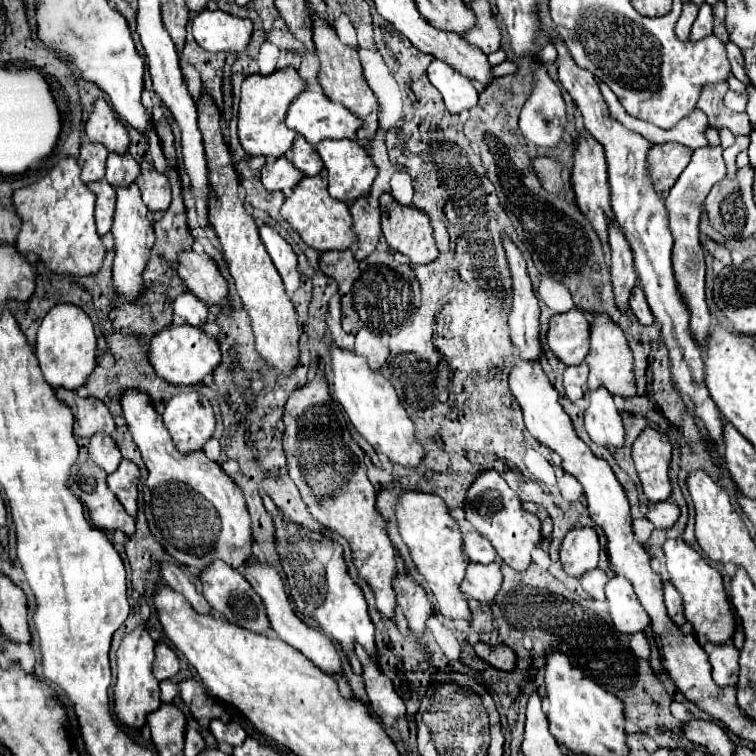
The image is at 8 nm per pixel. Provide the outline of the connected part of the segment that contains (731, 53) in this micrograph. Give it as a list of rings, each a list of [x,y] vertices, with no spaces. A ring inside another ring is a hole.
[[[727,42],[725,48],[727,48],[727,56],[729,56],[729,60],[731,60],[733,76],[735,76],[737,80],[741,80],[741,82],[747,86],[749,80],[747,80],[747,72],[745,72],[745,62],[743,62],[743,54],[741,54],[741,50],[739,50],[733,42]]]

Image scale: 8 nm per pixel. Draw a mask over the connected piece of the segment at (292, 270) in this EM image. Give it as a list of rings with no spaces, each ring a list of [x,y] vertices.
[[[269,224],[259,226],[259,234],[261,234],[261,240],[263,240],[263,244],[265,244],[277,272],[283,278],[287,294],[291,296],[301,284],[301,276],[299,276],[299,270],[297,270],[297,256],[293,252],[293,248]]]

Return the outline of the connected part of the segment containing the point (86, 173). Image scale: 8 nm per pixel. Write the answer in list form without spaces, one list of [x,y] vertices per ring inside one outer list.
[[[93,142],[81,144],[79,166],[83,170],[81,180],[85,184],[105,178],[105,158],[107,158],[107,148],[103,148],[103,144],[93,144]]]

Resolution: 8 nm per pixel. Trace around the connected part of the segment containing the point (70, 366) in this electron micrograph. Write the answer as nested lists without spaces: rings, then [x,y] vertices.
[[[57,304],[55,308],[51,308],[37,330],[37,346],[35,346],[35,354],[47,384],[51,384],[53,388],[63,386],[67,390],[75,390],[77,386],[81,386],[95,368],[95,348],[97,348],[95,342],[97,338],[93,322],[79,306]]]

